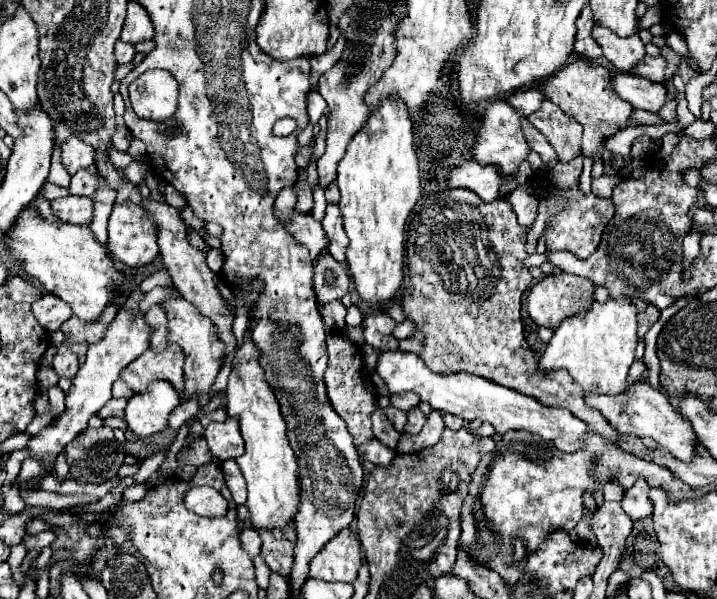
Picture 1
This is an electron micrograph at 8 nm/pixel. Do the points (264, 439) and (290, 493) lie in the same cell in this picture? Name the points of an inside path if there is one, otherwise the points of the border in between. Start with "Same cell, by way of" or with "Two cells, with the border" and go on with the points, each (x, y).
Same cell, by way of (273, 467)

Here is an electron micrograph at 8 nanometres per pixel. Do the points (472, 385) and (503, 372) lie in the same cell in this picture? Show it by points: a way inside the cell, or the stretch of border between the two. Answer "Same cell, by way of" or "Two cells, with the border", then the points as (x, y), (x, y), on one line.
Two cells, with the border (435, 372), (441, 375), (457, 374), (458, 372), (475, 374), (534, 398)

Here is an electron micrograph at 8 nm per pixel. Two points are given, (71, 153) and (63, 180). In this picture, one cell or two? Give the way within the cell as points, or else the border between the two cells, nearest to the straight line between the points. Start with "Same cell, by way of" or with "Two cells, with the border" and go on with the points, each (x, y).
Two cells, with the border (59, 146), (61, 150), (60, 162), (64, 165), (64, 168), (66, 168), (66, 170), (71, 175)

